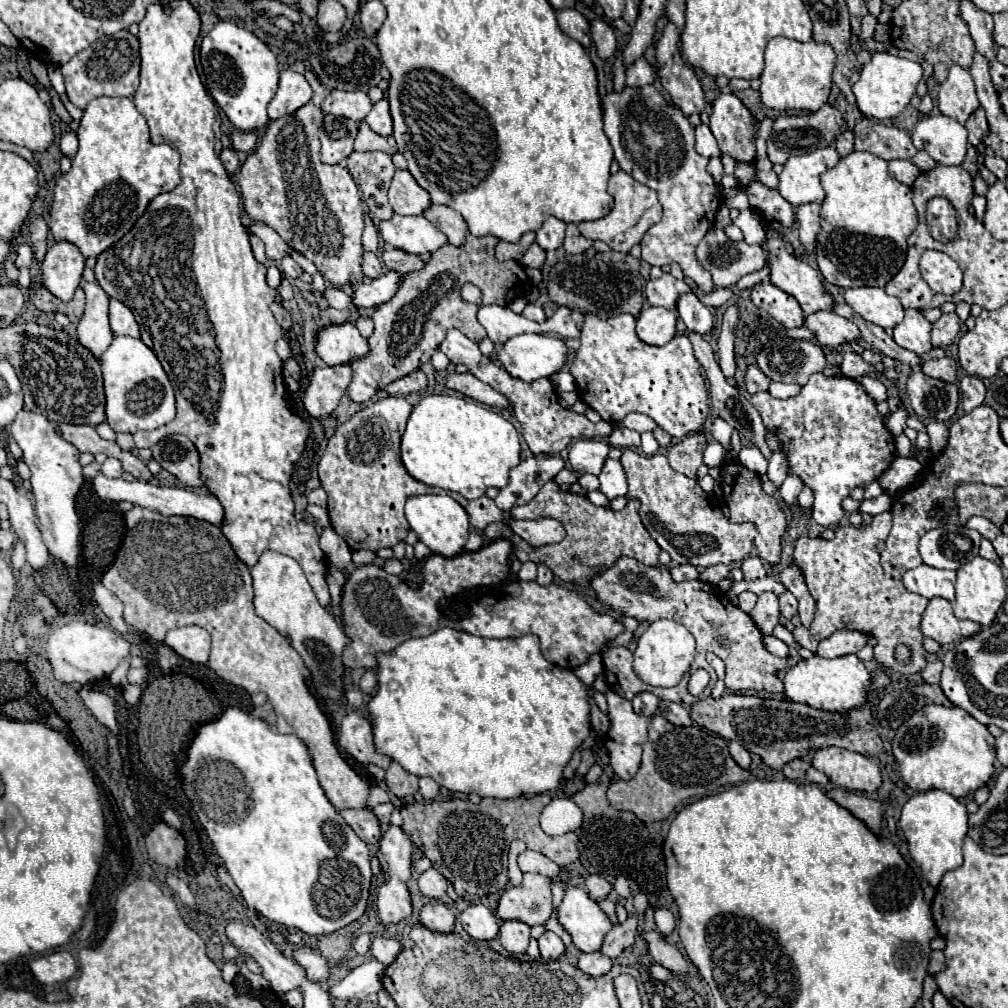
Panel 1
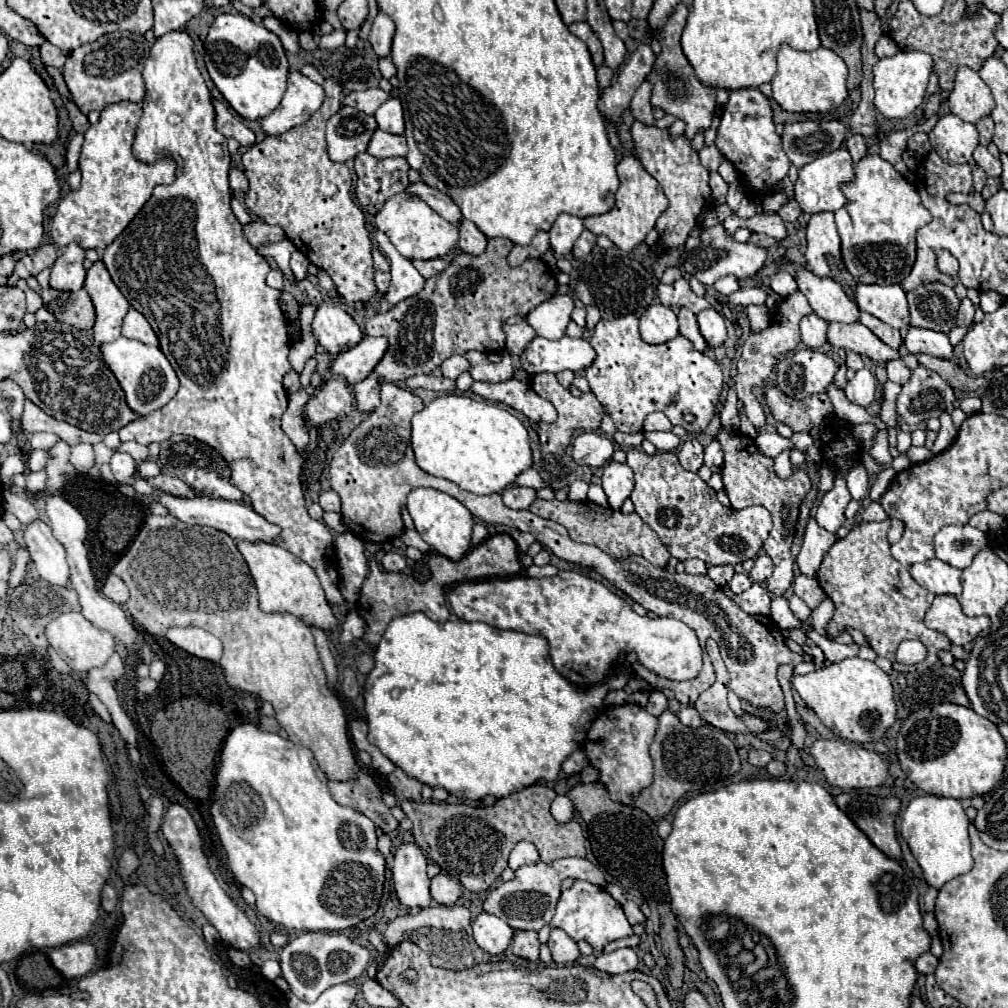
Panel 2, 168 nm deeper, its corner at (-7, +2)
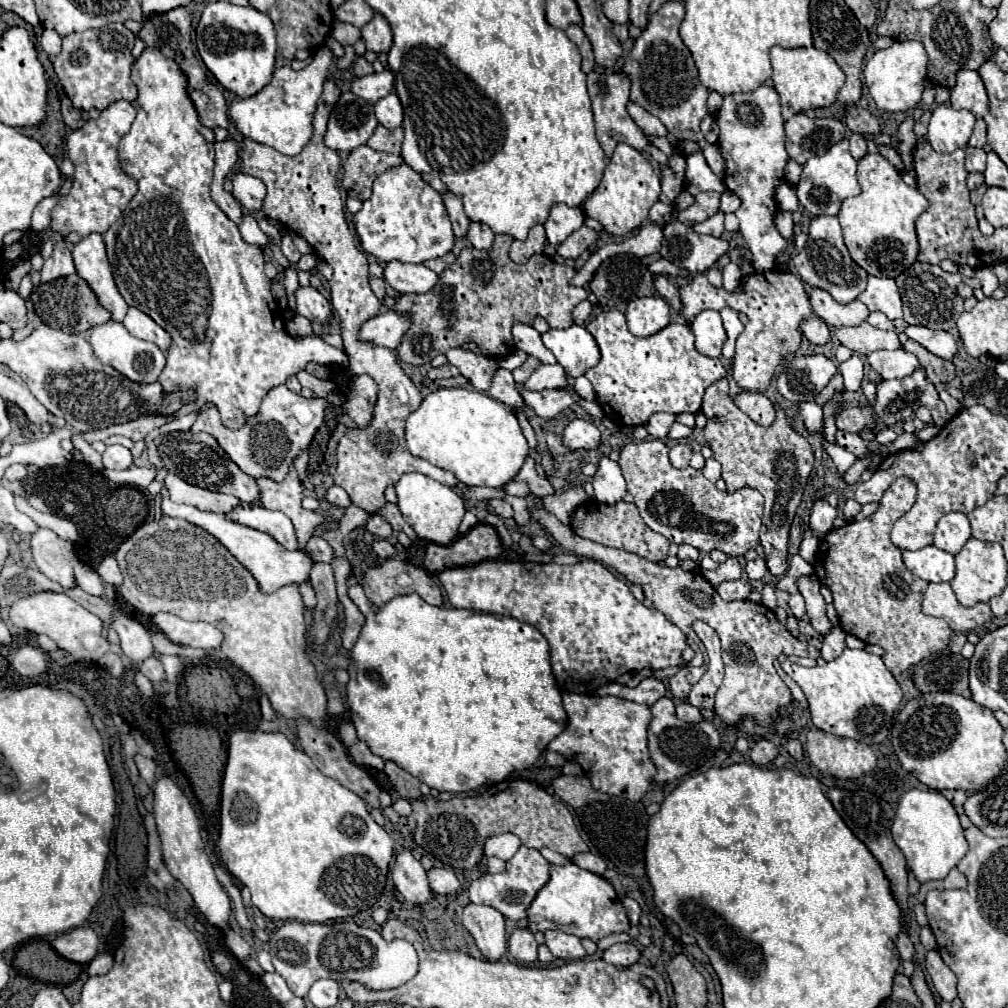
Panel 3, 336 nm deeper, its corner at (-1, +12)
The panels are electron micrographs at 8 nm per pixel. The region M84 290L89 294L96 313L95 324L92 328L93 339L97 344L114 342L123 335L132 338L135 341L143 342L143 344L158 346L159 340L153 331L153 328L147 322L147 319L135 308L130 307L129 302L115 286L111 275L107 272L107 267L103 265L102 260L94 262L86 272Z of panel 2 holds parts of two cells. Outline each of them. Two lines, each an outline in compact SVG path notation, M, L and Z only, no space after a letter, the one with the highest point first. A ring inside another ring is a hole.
M102 260L94 262L87 270L84 290L89 294L96 313L92 328L94 342L100 345L114 342L122 335L123 318L130 305L113 283Z
M128 308L122 322L122 335L143 344L158 346L159 340L147 319L135 308Z

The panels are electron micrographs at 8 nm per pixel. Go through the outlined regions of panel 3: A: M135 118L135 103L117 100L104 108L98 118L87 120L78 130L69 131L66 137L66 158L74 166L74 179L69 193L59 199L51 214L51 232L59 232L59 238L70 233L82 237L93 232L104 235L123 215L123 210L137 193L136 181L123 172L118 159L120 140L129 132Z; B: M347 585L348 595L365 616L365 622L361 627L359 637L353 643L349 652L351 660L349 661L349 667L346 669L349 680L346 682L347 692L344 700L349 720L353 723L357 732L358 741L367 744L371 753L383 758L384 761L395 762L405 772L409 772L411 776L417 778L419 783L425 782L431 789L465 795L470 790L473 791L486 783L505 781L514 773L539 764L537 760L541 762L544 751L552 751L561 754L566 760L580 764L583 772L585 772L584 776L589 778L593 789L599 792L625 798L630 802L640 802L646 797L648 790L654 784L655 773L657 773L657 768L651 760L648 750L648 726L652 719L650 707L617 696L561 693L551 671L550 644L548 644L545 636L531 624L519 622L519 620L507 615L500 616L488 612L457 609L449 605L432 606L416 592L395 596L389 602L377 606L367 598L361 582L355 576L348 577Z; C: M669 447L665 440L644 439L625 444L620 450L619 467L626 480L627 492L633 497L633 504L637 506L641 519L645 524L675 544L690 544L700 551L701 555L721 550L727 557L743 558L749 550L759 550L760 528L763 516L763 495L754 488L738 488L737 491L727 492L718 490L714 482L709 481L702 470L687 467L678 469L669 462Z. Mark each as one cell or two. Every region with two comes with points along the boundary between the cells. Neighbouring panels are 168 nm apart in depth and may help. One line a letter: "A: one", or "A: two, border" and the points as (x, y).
A: one
B: two, border (562, 693), (561, 700), (566, 714), (566, 724), (546, 746), (546, 750)
C: one

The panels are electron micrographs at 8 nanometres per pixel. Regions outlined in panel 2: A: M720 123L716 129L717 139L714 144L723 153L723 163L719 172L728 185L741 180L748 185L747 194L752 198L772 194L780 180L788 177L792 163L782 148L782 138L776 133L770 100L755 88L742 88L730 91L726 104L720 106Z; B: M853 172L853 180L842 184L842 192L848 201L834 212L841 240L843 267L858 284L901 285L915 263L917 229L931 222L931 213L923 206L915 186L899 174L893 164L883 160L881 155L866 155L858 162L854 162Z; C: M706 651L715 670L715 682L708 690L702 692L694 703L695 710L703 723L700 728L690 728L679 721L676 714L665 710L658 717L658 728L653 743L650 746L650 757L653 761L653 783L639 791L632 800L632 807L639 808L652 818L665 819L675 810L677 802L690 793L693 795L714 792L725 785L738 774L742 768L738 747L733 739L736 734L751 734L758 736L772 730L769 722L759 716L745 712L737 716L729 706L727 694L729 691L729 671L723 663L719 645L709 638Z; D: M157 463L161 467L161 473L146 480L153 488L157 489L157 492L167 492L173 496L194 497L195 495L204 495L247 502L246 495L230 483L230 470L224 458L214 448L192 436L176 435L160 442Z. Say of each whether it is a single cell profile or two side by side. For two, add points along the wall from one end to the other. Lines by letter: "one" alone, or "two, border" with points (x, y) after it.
A: two, border (726, 160), (737, 170), (741, 179)
B: one
C: two, border (703, 722), (710, 723), (732, 736)
D: two, border (161, 472), (179, 477), (198, 494)

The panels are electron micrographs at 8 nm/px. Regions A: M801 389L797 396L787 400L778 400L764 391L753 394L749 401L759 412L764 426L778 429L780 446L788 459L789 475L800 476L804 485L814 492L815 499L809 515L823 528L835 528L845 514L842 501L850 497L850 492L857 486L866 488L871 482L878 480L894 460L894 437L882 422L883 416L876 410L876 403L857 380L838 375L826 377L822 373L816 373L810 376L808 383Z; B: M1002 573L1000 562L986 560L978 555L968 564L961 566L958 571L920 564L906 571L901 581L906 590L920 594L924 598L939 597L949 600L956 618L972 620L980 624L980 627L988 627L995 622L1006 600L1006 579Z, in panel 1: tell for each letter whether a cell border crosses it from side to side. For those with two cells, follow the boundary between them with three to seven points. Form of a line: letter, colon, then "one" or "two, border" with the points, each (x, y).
A: one
B: two, border (957, 571), (954, 587), (953, 603)

